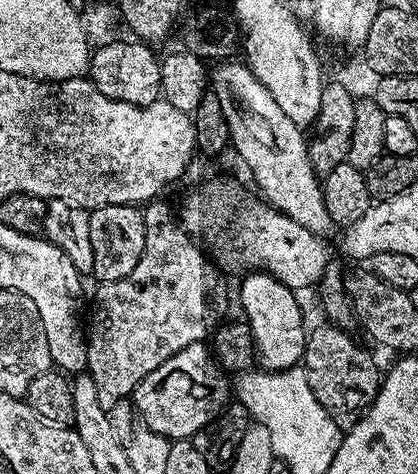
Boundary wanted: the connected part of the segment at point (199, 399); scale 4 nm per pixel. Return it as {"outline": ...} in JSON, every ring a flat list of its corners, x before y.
{"outline":[[194,342,143,378,132,391,131,401,134,401,146,430,172,441,190,439,226,407,231,397,231,383,226,377,208,344]]}

